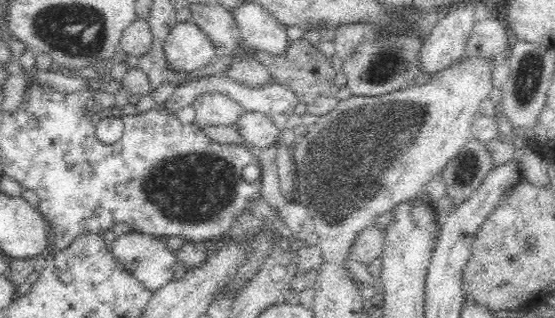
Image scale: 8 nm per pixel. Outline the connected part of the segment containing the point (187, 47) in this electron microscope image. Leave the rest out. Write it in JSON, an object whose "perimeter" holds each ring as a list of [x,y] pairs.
{"perimeter":[[[191,21],[176,23],[163,43],[165,64],[178,75],[203,70],[218,53],[212,39]]]}

